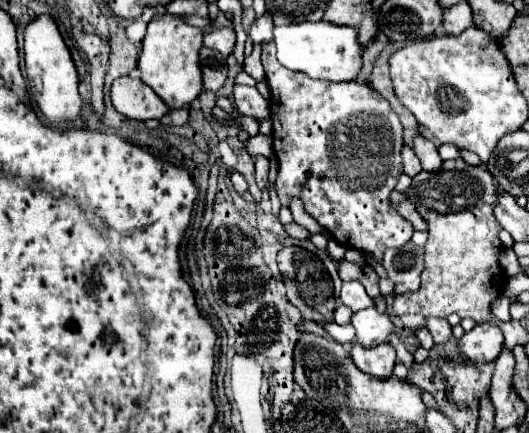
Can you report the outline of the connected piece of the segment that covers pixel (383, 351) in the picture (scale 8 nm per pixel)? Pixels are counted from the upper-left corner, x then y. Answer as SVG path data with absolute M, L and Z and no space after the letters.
M378 344L374 348L352 348L352 360L358 370L384 380L392 374L396 352L390 344Z

